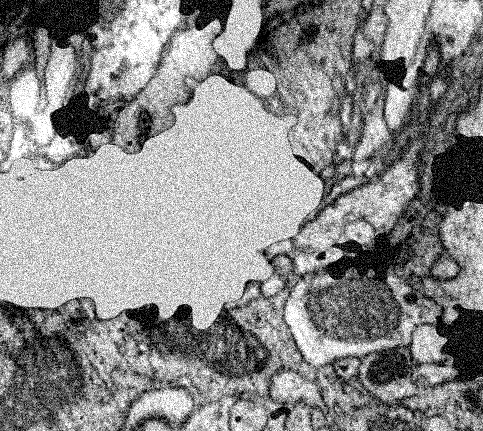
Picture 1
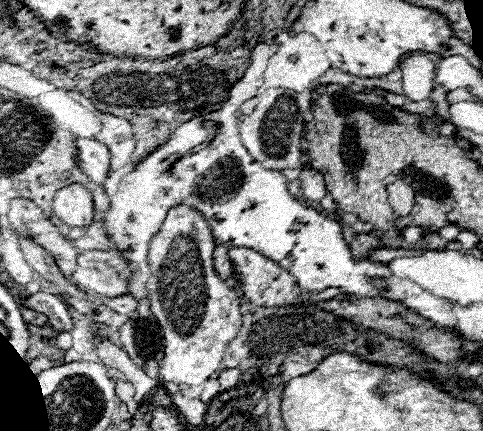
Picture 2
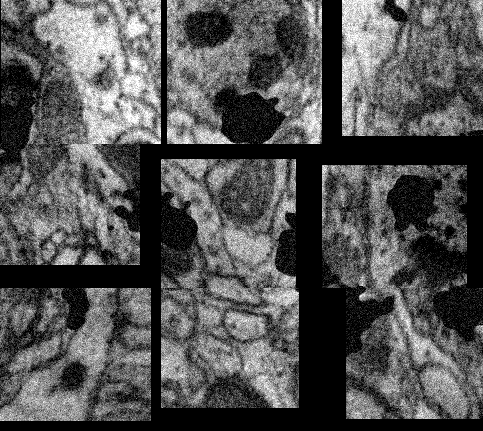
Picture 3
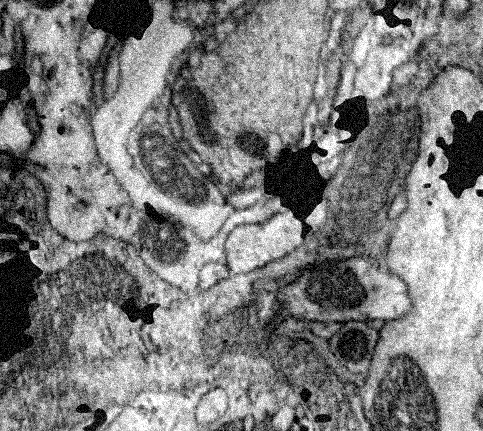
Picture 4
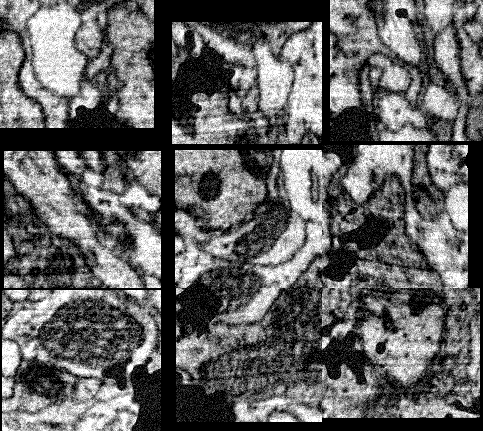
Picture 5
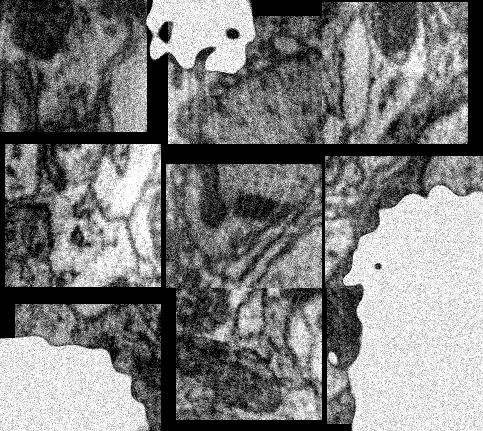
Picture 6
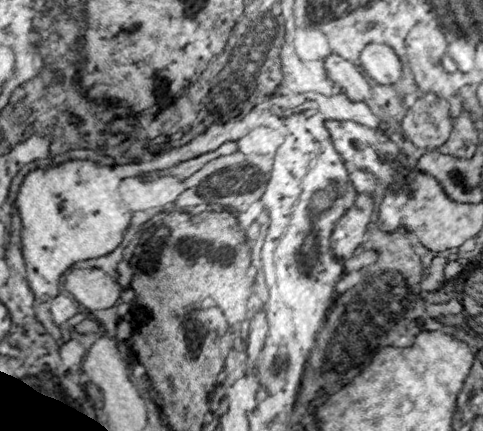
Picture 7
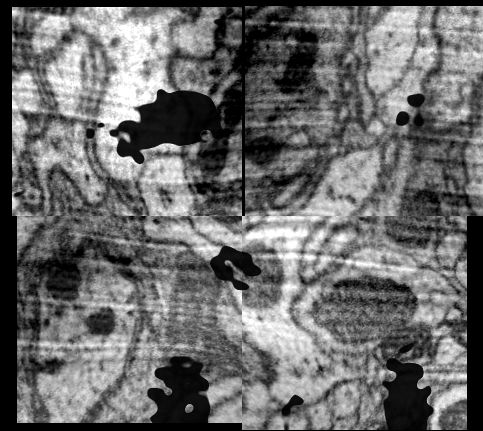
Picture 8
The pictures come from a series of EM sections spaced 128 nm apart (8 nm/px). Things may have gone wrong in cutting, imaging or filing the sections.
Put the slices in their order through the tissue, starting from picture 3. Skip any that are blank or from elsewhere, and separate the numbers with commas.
3, 7, 2, 8, 5, 1, 6, 4

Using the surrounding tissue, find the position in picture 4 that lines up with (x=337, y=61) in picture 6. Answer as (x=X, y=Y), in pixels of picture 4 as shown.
(x=351, y=2)

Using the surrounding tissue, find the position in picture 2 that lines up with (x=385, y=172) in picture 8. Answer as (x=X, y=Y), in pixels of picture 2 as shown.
(x=321, y=289)

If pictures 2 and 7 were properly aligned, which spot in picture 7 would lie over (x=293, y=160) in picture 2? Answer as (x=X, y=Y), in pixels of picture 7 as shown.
(x=252, y=201)

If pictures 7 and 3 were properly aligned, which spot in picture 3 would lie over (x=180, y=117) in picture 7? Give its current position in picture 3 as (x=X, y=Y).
(x=348, y=193)

